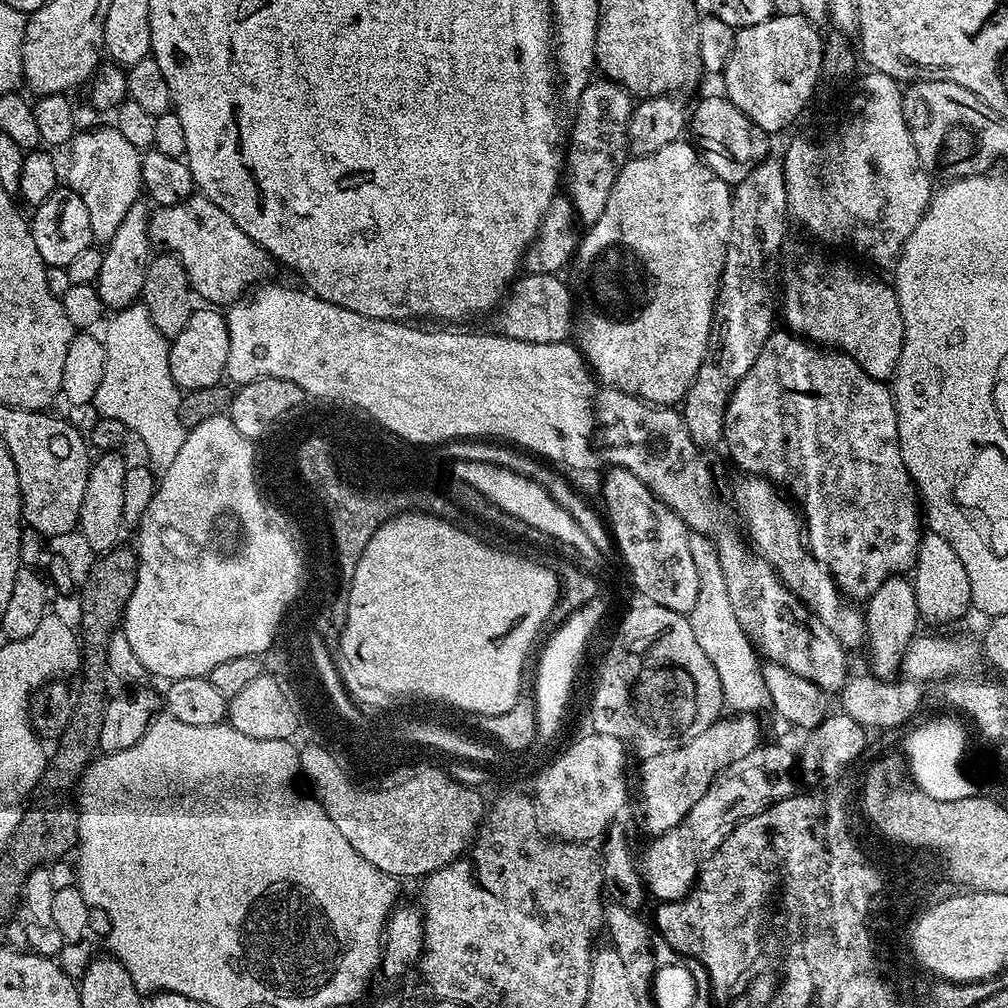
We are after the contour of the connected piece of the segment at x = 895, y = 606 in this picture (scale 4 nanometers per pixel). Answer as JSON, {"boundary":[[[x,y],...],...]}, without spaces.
{"boundary":[[[900,574],[888,577],[888,580],[882,582],[882,586],[878,586],[878,590],[874,590],[874,594],[868,597],[863,613],[871,675],[878,676],[881,680],[893,679],[901,671],[908,647],[918,635],[916,627],[922,624],[913,581]]]}

